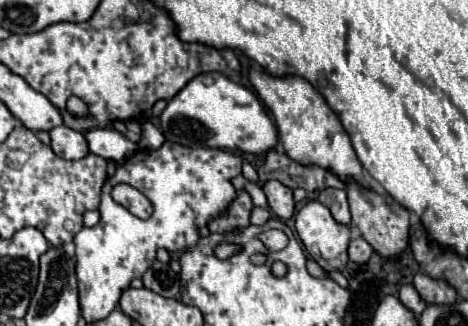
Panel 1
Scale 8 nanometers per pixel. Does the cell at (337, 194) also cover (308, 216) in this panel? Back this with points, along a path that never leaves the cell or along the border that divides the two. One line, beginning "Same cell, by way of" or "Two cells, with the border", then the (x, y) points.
Two cells, with the border (316, 198), (319, 200), (319, 203), (322, 203), (329, 209), (337, 223), (353, 229)

